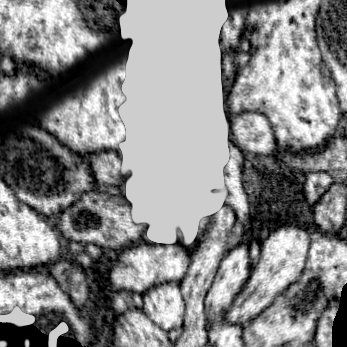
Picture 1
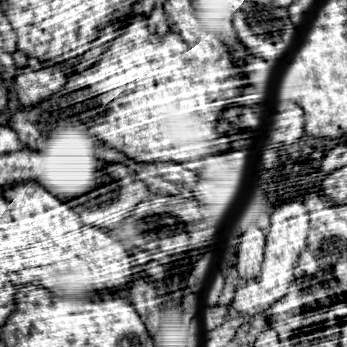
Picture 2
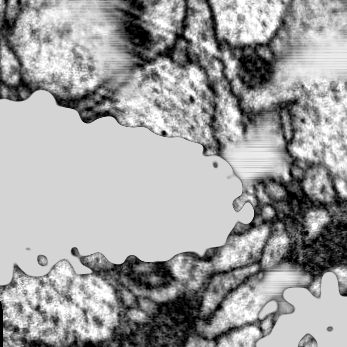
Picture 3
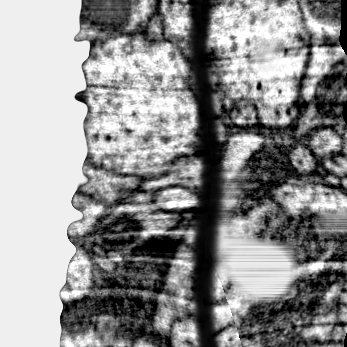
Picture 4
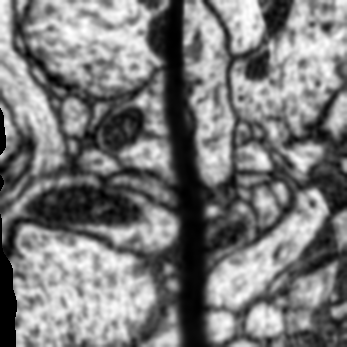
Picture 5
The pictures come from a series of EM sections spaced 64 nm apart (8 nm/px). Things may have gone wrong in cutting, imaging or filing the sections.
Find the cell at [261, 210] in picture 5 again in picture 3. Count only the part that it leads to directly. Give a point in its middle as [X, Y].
[276, 251]

